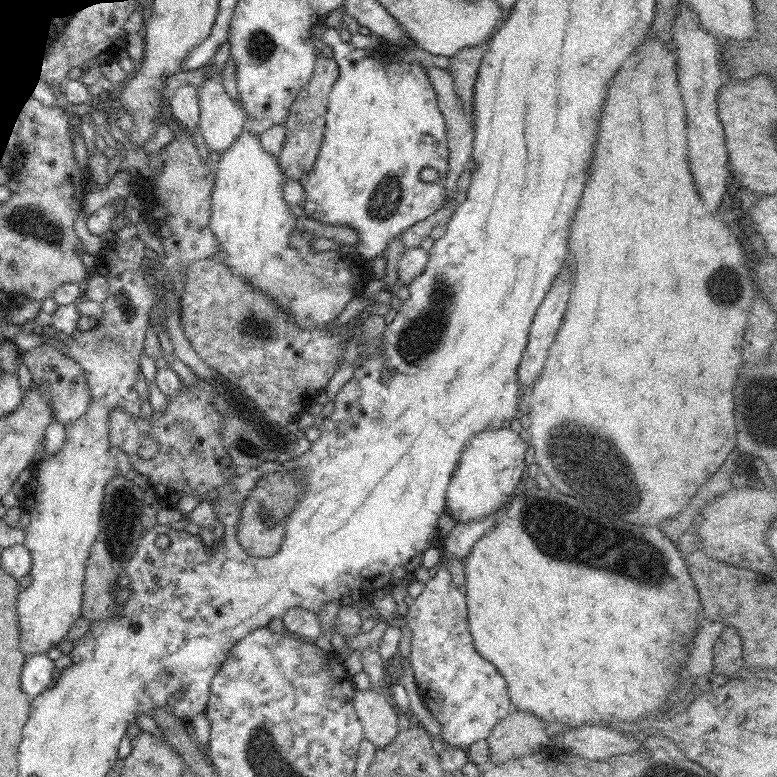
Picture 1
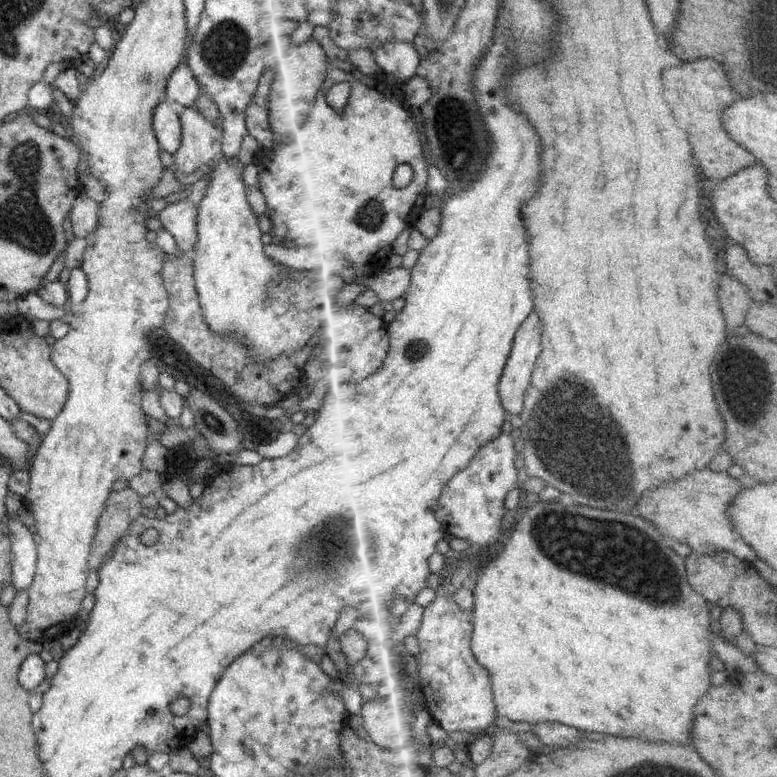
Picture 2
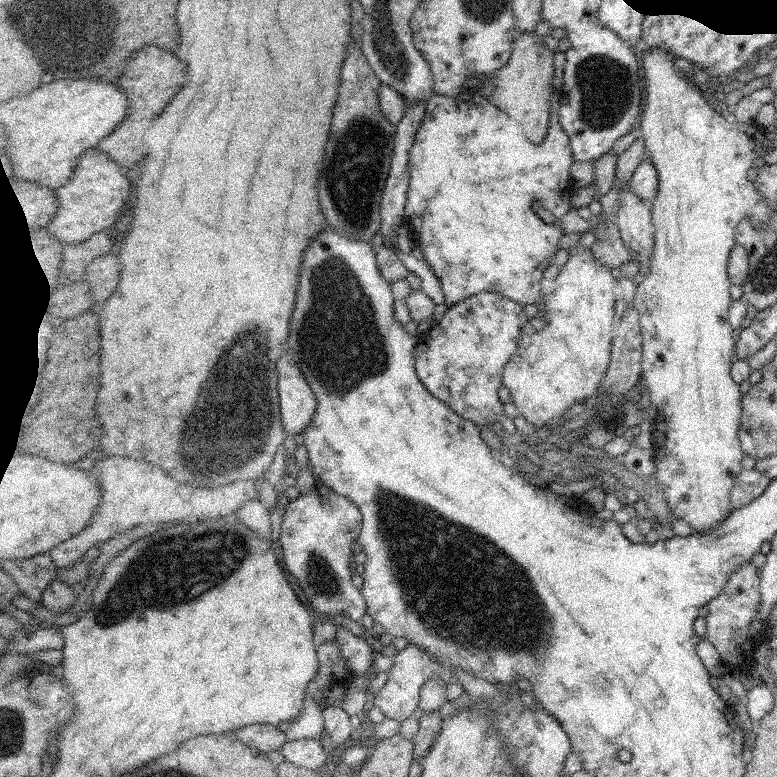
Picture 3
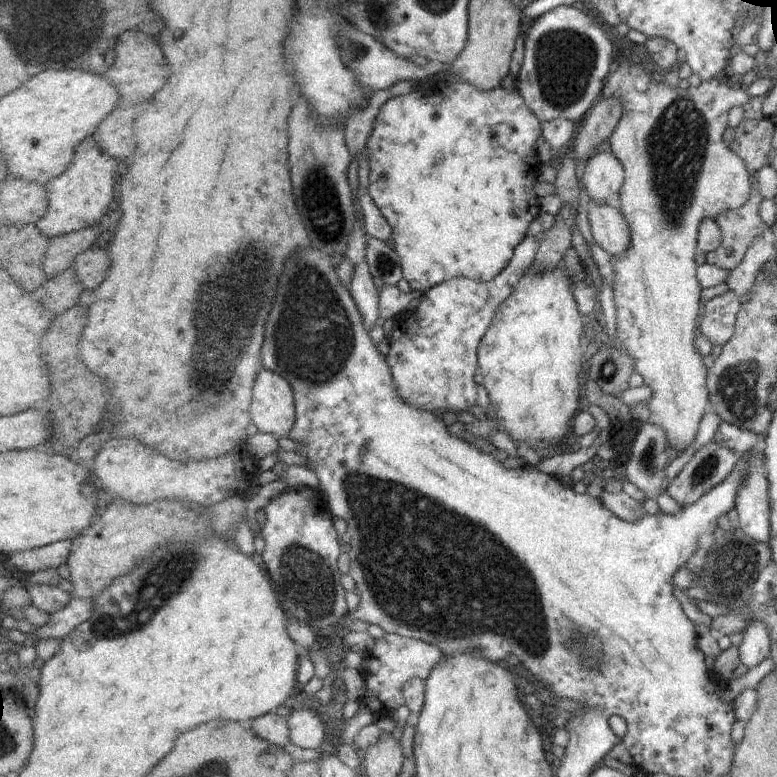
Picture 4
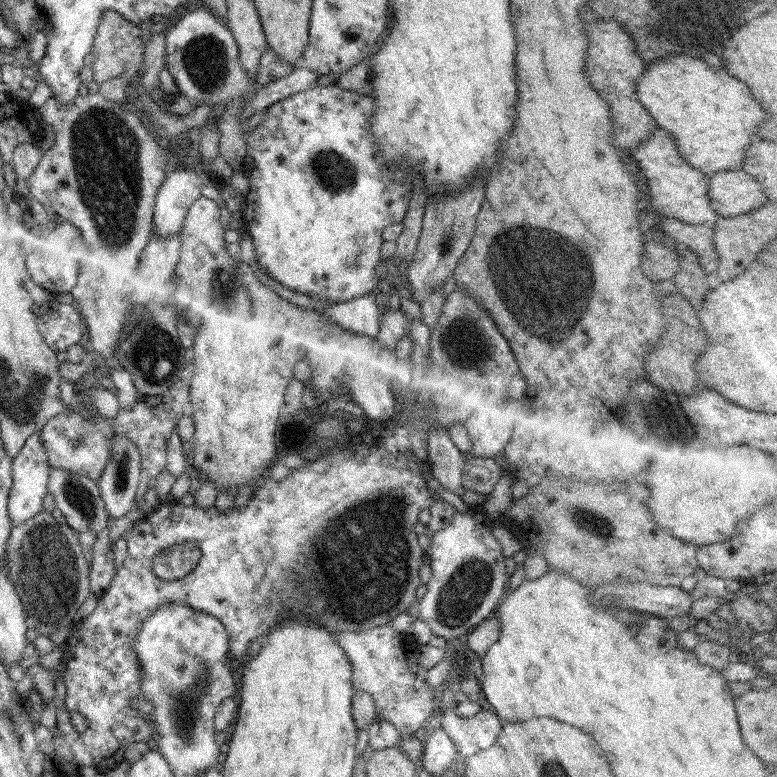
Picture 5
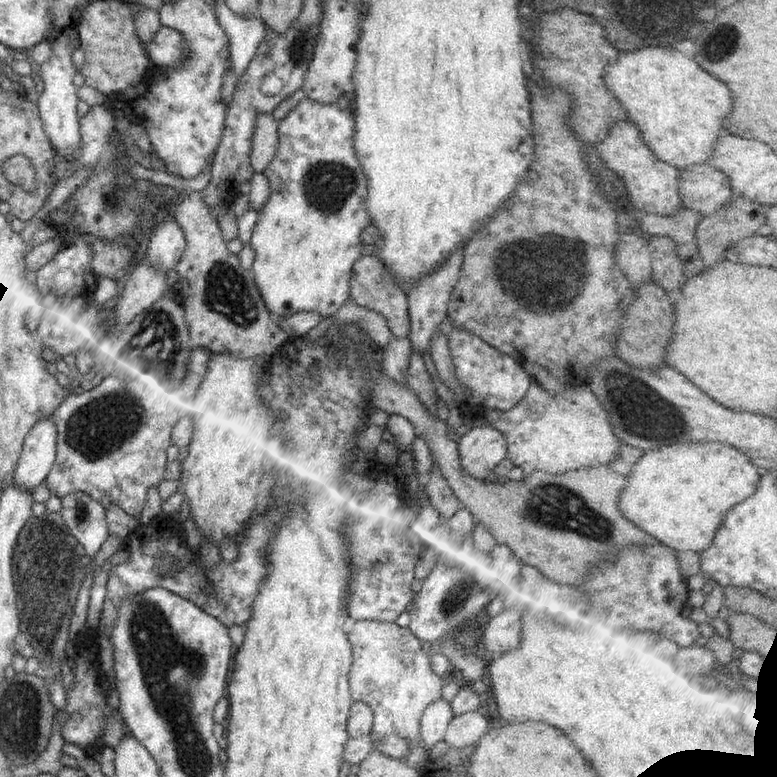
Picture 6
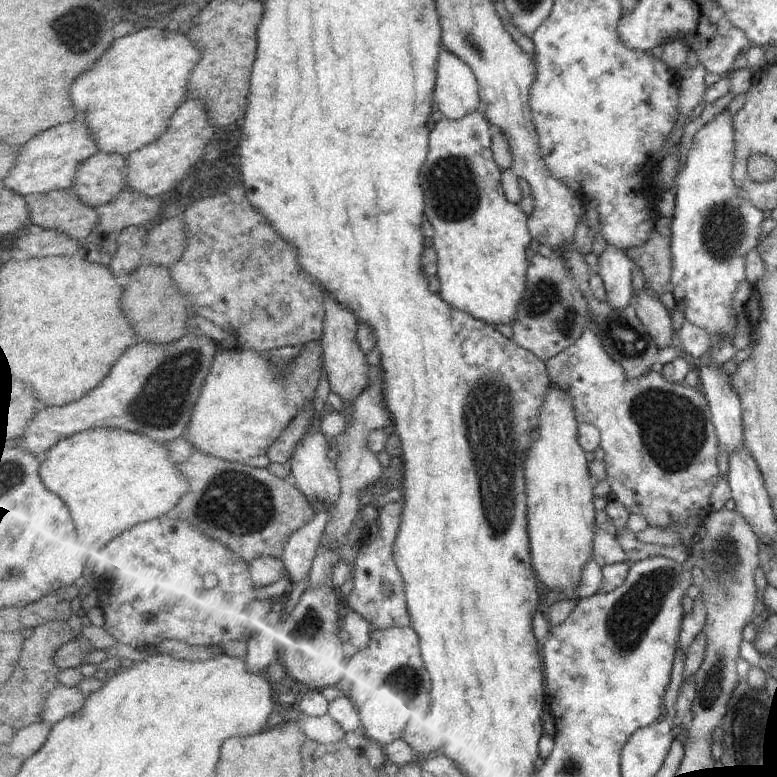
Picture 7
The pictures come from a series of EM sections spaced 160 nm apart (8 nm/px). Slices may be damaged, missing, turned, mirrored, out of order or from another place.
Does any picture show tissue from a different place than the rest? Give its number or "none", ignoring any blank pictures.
none

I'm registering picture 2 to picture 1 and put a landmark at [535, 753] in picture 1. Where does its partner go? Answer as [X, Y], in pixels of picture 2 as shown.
[540, 754]

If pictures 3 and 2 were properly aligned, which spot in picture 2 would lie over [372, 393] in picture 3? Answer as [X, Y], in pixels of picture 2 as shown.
[433, 384]

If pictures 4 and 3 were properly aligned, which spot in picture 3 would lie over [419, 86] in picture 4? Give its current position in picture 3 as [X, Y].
[463, 106]

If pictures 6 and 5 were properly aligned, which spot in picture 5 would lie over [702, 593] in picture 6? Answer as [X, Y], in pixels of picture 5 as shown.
[694, 589]

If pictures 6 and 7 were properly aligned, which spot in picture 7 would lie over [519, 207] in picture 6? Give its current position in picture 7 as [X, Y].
[256, 201]

